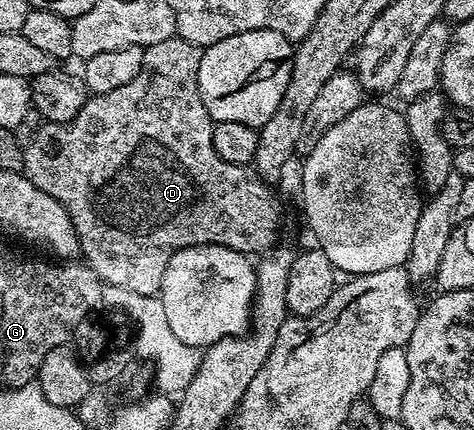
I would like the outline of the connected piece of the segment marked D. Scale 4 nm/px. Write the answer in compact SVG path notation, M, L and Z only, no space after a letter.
M177 37L145 48L142 71L136 73L136 77L132 77L128 85L120 85L120 89L112 89L109 93L90 95L84 109L76 113L71 123L43 122L30 143L24 147L21 174L25 175L28 181L32 181L36 189L44 189L44 193L48 193L48 197L58 201L68 213L78 234L78 250L81 258L87 267L96 272L103 284L120 285L132 293L158 295L162 289L164 269L172 253L180 249L196 245L224 245L228 249L242 252L247 257L258 257L269 252L279 242L278 230L282 227L282 203L274 196L274 191L270 188L273 186L263 179L253 166L232 165L224 161L212 145L215 122L211 119L208 109L204 109L204 101L200 97L198 84L202 52L203 48L197 47L195 43L189 43L186 39Z

